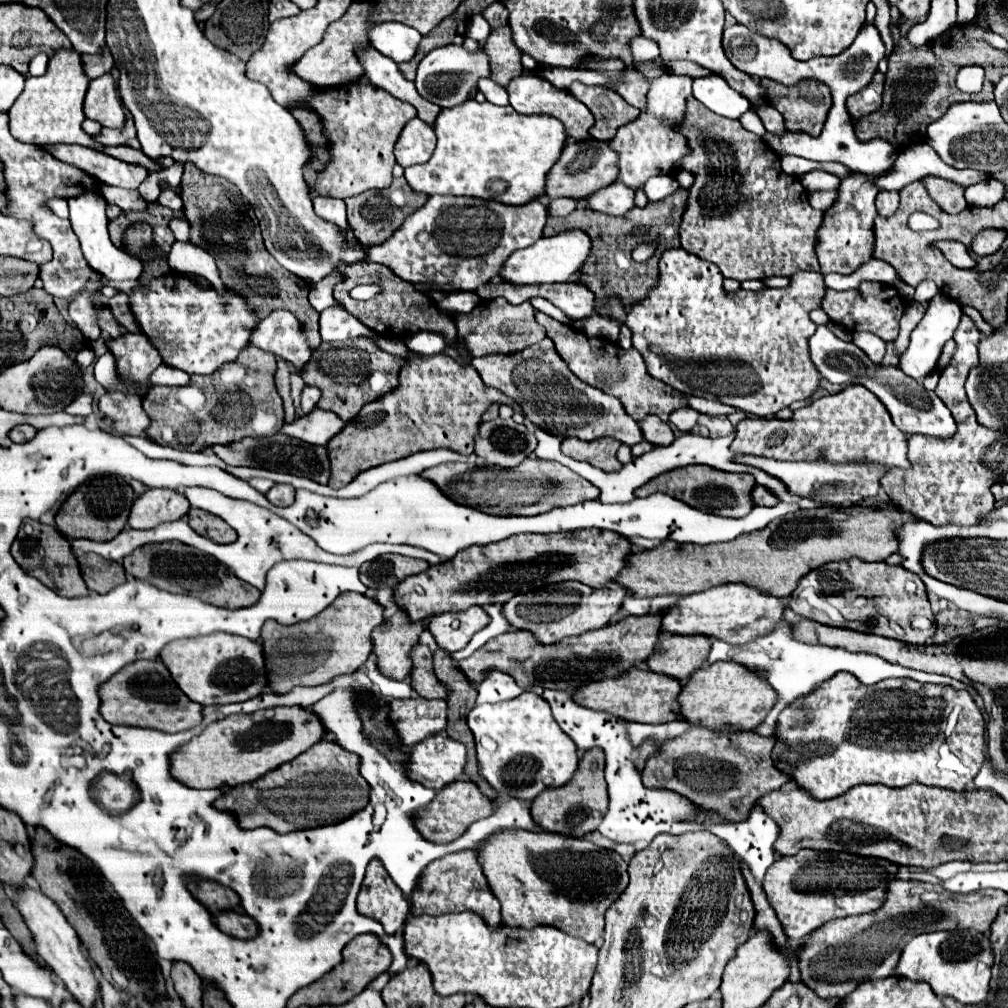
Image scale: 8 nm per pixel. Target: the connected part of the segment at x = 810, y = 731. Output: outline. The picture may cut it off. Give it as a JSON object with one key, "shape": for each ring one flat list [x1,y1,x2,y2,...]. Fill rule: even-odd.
{"shape":[[836,673,828,683,820,685,816,693,810,695,812,699,804,699,802,707,792,705,786,707,778,717,778,727,774,731,776,745,772,749,772,761,776,769,780,769,784,775,792,777,792,781,806,789,816,799,832,799,854,785,862,783,884,783,888,787,904,787,910,783,922,783,922,785,934,785,934,787,946,787,952,791,964,791,968,783,976,777,982,763,986,761,986,721,974,703,972,695,962,689,954,689,948,685,922,685,910,679,886,679,882,683,876,683,872,687,860,685,856,677,850,673],[954,707,960,707,958,725,952,733,952,737,944,737,948,715],[802,713,808,713,808,721,802,721],[942,743,948,743,952,751,958,751,958,759,970,769,968,775,960,777,956,773,940,771,936,767,938,759,938,747]]}

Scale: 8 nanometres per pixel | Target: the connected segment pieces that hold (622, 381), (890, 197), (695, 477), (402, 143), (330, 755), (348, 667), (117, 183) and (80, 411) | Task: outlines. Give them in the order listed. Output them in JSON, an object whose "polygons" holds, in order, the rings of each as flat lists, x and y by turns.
{"polygons":[[[536,313,536,321,546,329,546,335,554,341,556,353,568,365,568,369,584,383,616,397,632,419,642,421,646,415,658,415,662,421,668,421,672,411,684,407,684,401,676,389,670,389,662,381,656,381,648,375,646,365,636,349,624,351,608,339,588,339,580,331,570,329,568,325,562,325,544,313]],[[880,191,878,197,876,197,878,215,882,215,882,217,894,215,896,209,898,209,898,203,900,203,900,193,898,191]],[[688,465,684,469,672,469,672,473,662,473,660,477,648,481,640,489,636,489,636,497,648,497,656,491,662,491,706,513,714,513,722,517,744,517,752,509,752,499,750,499,752,487,754,487,752,475,734,475,734,473,716,471,706,465]],[[414,117,406,123,406,127,402,129,396,141,396,147,394,147,396,163,400,163,402,167,426,163,432,157,434,147,436,147,434,129,424,121,420,121,418,117]],[[320,741,312,745,312,749,306,749,300,757,294,761,288,761,280,765,280,769,274,769,272,773,266,773,260,777,260,781,252,781,248,785,238,785,218,797,214,801,216,809,234,813,238,819,240,829,252,829,252,827,270,827,276,833,292,833,300,829,312,829,312,827,322,827,322,825,332,825,348,819,352,813,360,811,368,803,368,783,360,777,358,773,358,755,344,751,340,745,332,741]],[[342,593,328,609,310,621,284,627,266,621,260,639,264,647,264,663,268,669,268,687,276,695,284,695,298,685,322,685,338,675,350,675,362,667,372,653,370,633,380,625,384,609,370,597,360,593]],[[44,145,42,149,48,149,58,161,68,161,68,165,76,165,78,169,92,173,92,177,98,181,114,187,138,189,140,183,148,177,148,171,144,167,118,161,110,155,82,145]],[[80,395,80,397,76,397,64,411,70,413,70,415,88,417,88,415,92,413,92,397,90,397,90,395]]]}

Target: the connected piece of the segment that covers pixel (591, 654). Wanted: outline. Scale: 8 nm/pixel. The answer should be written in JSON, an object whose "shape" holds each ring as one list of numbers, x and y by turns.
{"shape":[[660,613,654,615,642,615,642,617,626,617,622,621,618,621,616,625,606,625,602,629,596,631,588,631,584,635,578,637,566,637,558,643,552,645,542,645,538,643,528,631,518,631,512,629,508,633,502,633,498,637,494,637,492,641,488,641,484,647,480,647,476,653,472,653,468,659,458,661,456,667,464,671,464,675,468,677,468,681,472,685,480,685,480,679,484,679,492,669,508,673,510,677,514,677,514,681,522,687,522,689,530,689,534,685,540,685,544,689,554,689,554,691,576,691,580,685,586,685,590,681,598,681,604,677,616,677,622,671,634,667,634,663,646,661,648,655,654,653,654,645,658,641,660,635]]}

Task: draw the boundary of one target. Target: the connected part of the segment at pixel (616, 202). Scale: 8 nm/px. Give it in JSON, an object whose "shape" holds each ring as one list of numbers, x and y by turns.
{"shape":[[616,181,596,191,588,199,588,207,606,215,624,215,628,209,634,207,634,189,628,189,628,185]]}

